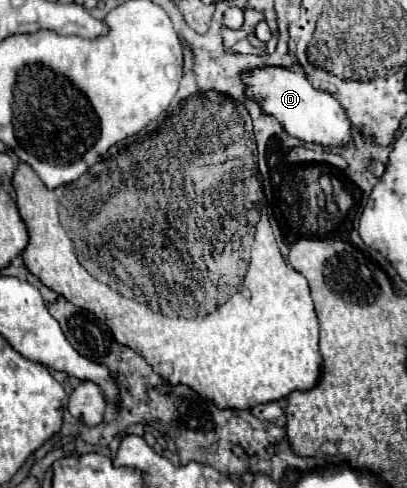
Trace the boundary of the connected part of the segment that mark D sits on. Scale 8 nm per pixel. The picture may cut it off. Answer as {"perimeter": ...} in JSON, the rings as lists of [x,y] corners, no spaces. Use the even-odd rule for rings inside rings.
{"perimeter":[[[300,65],[256,67],[250,71],[242,71],[240,81],[244,85],[246,97],[258,101],[262,113],[274,117],[288,135],[292,135],[300,141],[330,145],[330,147],[342,147],[350,141],[352,125],[350,125],[344,109],[338,105],[338,101],[334,97],[330,97],[324,91],[314,89],[306,81]]]}

